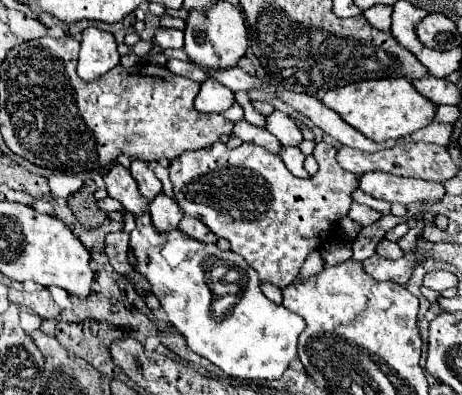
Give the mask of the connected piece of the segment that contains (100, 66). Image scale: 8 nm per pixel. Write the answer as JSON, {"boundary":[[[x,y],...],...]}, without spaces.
{"boundary":[[[85,28],[81,38],[81,52],[77,72],[83,80],[91,82],[97,80],[101,74],[109,72],[113,66],[119,64],[117,44],[111,32],[99,28]]]}

